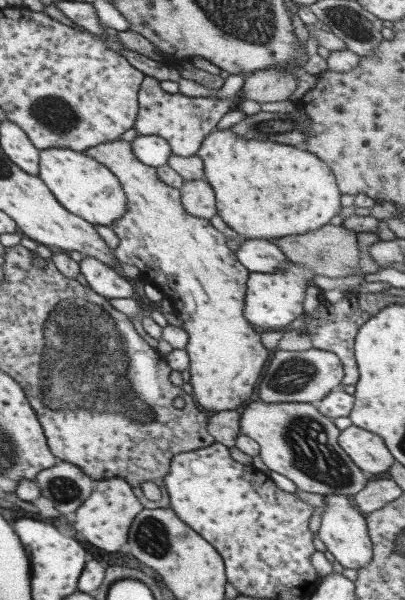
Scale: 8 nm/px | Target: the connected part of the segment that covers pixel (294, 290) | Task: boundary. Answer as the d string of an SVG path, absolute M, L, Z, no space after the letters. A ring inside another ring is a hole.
M287 260L284 268L273 273L248 273L244 295L243 315L258 331L275 330L289 325L302 315L303 293L308 283L312 283L316 273L307 266Z

